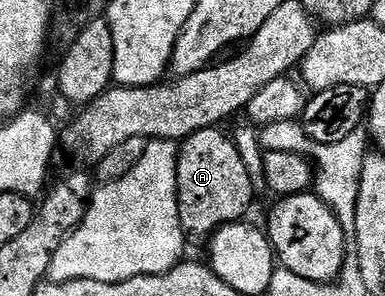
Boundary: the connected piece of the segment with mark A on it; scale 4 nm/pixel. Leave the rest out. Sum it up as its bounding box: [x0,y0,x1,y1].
[177,127,255,239]

